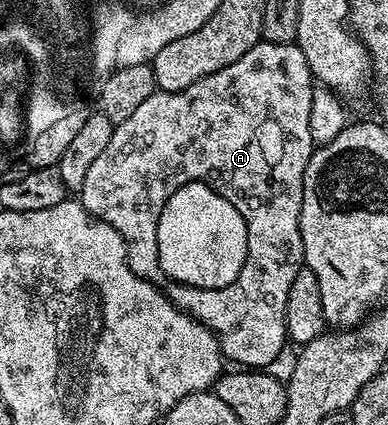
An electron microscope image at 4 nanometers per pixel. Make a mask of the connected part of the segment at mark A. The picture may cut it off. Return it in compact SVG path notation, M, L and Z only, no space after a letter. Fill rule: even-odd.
M256 43L239 61L227 65L227 69L219 69L219 73L211 73L211 77L203 77L203 81L195 81L195 85L187 85L187 89L182 91L159 91L153 92L127 121L116 124L111 133L111 142L103 153L99 153L99 158L91 165L87 177L83 181L83 189L79 192L79 202L89 215L94 215L99 221L111 225L123 237L125 242L125 252L129 258L129 264L134 273L141 279L147 279L150 283L157 285L162 282L163 274L159 263L159 244L158 230L159 217L167 205L168 198L171 197L181 186L191 182L206 183L219 194L234 205L235 209L242 214L243 221L246 222L247 229L247 249L246 263L243 265L242 272L235 278L233 284L226 285L222 288L197 288L189 284L170 282L167 287L169 300L177 306L183 313L187 313L193 319L198 319L204 327L208 327L217 337L221 345L222 356L229 359L233 365L240 365L245 369L265 369L281 355L281 350L287 344L285 334L285 310L287 309L287 293L291 293L291 281L295 281L295 273L305 262L303 253L303 241L301 240L301 206L303 205L303 177L307 169L307 161L315 150L315 144L311 137L311 126L308 125L311 114L311 99L315 88L315 80L311 69L307 65L307 57L298 49L296 43Z

